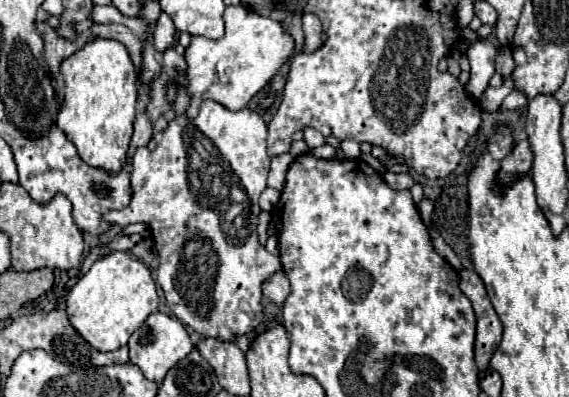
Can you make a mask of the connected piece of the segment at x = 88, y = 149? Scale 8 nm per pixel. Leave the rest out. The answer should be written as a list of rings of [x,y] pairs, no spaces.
[[[95,38],[61,62],[58,79],[65,80],[65,90],[63,81],[58,82],[58,99],[63,104],[55,124],[75,144],[83,162],[111,174],[119,172],[127,160],[137,100],[137,70],[129,52],[121,42]]]

